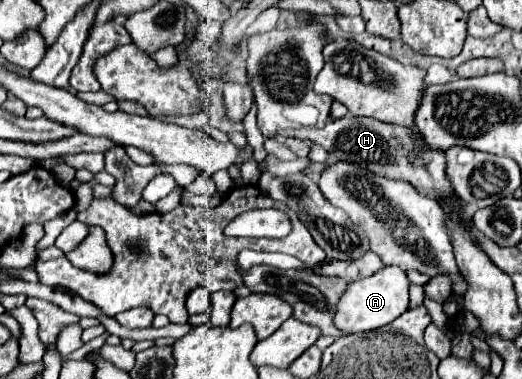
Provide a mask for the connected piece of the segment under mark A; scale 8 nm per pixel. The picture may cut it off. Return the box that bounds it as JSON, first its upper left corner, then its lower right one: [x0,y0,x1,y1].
[333,267,409,335]

